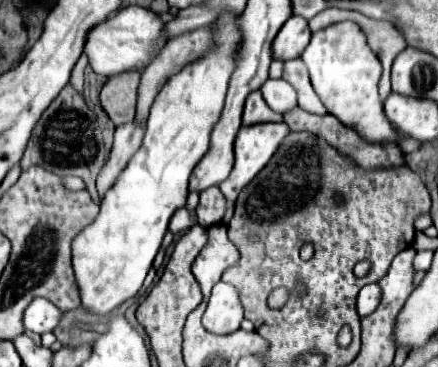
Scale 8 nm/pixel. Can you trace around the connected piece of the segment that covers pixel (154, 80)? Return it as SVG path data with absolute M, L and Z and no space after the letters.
M201 27L195 29L191 33L173 37L171 41L167 41L167 47L163 47L163 51L159 51L159 59L155 59L155 63L151 63L151 67L145 67L141 73L141 83L139 83L139 93L137 93L137 115L135 119L139 119L139 123L147 123L147 115L151 109L151 103L155 99L155 95L161 91L161 87L165 85L165 81L179 73L185 65L189 65L191 61L199 59L205 51L209 51L213 47L213 39L211 39L211 27Z

